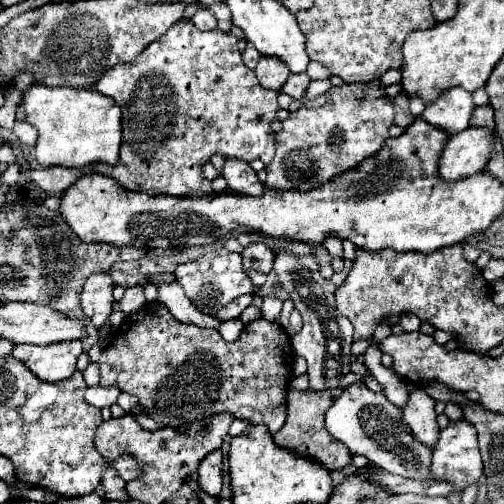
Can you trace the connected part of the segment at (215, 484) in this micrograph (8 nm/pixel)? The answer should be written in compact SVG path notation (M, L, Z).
M216 450L214 454L208 454L208 458L202 460L196 474L198 474L198 486L208 496L220 496L220 488L222 488L222 452Z

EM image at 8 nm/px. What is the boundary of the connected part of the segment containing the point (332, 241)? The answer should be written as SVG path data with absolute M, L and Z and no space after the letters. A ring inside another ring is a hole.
M329 237L323 242L323 246L332 257L343 258L342 241L340 239L336 237Z

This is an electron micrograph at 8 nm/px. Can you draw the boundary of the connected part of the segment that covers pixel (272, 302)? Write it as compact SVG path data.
M264 297L264 309L261 310L262 318L271 321L277 322L282 310L283 301L275 297Z

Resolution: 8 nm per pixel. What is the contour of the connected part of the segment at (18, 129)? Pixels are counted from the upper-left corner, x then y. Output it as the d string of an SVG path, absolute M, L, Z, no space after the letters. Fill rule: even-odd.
M16 122L16 126L14 126L14 134L20 138L22 144L26 144L26 146L36 146L38 132L36 132L28 122Z

